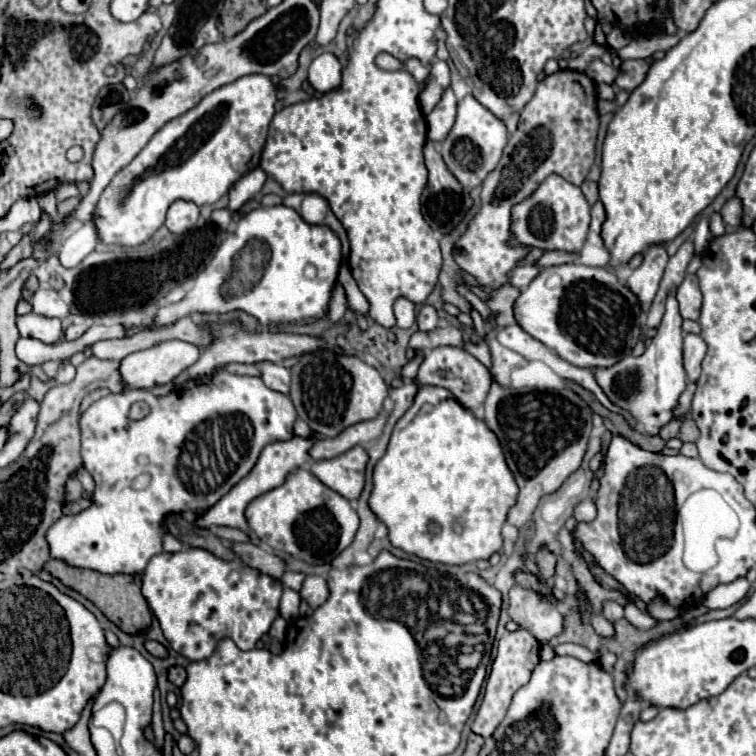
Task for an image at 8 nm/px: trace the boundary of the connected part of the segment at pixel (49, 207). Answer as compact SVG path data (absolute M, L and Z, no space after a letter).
M46 192L46 194L38 196L38 204L52 216L52 220L54 220L52 228L56 228L56 224L60 224L60 214L56 210L56 196L54 196L54 192Z

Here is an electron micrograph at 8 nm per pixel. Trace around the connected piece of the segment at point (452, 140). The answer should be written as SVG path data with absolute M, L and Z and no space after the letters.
M470 94L458 102L456 124L452 126L446 140L440 142L440 154L442 154L448 170L456 176L456 180L464 188L476 188L496 168L506 142L508 142L506 124L500 118L496 118L488 108L484 108Z

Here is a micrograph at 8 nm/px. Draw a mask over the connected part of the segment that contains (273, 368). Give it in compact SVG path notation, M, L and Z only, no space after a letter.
M260 362L260 378L264 380L264 384L276 392L284 392L288 394L290 390L290 372L288 368L284 368L282 364L276 362Z

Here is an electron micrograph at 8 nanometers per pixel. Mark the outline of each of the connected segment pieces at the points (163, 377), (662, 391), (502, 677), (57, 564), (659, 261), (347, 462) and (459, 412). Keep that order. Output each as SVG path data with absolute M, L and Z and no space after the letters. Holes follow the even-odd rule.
M164 340L164 342L158 342L150 348L146 348L146 350L140 350L140 352L126 356L122 360L120 374L122 374L124 382L128 384L128 388L146 390L146 388L152 388L156 384L172 382L180 372L190 368L198 358L200 358L200 348L196 344L190 344L184 340Z
M674 294L666 300L666 314L656 336L648 342L642 356L626 356L612 368L594 370L598 384L604 388L608 398L620 408L628 410L640 420L646 434L658 434L664 424L672 420L672 408L686 388L686 372L682 366L682 316Z
M518 628L516 632L508 632L508 634L504 634L500 638L498 654L496 654L496 658L492 662L492 670L490 670L490 676L488 676L488 682L486 682L486 692L484 692L480 710L478 710L476 718L474 718L472 732L480 734L482 738L490 738L492 736L496 726L506 716L508 704L512 700L512 694L530 680L530 674L532 674L532 670L536 668L538 662L540 662L540 644L528 630Z
M48 560L44 564L44 570L48 570L52 576L56 576L62 584L66 584L68 588L80 592L82 596L86 596L92 604L96 604L102 614L112 620L120 630L128 632L128 634L136 634L136 632L142 632L150 626L150 620L152 620L152 614L150 614L150 608L148 608L148 602L146 598L142 596L140 592L140 586L142 586L142 580L140 580L140 574L100 574L96 570L86 570L86 568L74 568L70 564L66 564L64 560Z
M652 244L646 248L642 264L628 278L628 288L632 288L632 292L636 292L644 312L650 308L650 304L656 296L666 262L668 262L666 244Z
M354 446L336 458L314 462L310 466L310 472L334 492L342 494L348 500L356 500L364 488L366 462L366 450L362 446Z
M436 386L420 388L414 404L396 422L386 454L374 466L372 482L374 488L368 506L376 518L386 524L392 546L430 562L456 566L490 558L502 548L500 528L518 496L516 480L512 480L512 472L508 472L508 466L504 464L502 448L496 444L492 430L482 420L476 420L472 412L462 408L452 392ZM424 404L430 404L432 410L420 414Z

